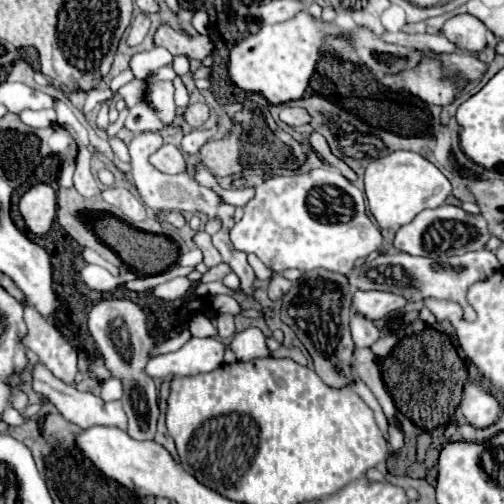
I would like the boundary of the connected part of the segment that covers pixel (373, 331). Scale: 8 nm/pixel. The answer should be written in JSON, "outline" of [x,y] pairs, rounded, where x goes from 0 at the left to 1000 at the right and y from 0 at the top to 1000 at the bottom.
{"outline":[[[698,621],[694,653],[698,653],[698,673],[706,688],[734,688],[742,677],[754,673],[754,657],[734,633],[722,633],[722,625]]]}

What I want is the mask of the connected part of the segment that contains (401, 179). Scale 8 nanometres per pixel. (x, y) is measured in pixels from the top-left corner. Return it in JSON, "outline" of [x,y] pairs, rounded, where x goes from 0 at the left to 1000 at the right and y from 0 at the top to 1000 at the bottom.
{"outline":[[[782,300],[774,308],[766,308],[762,315],[738,319],[722,343],[722,367],[726,367],[726,395],[734,407],[734,419],[758,454],[790,454],[790,450],[813,442],[833,419],[873,411],[897,383],[897,367],[877,347],[877,339],[865,327],[857,327],[849,315],[841,315],[837,308],[817,304],[817,300]]]}

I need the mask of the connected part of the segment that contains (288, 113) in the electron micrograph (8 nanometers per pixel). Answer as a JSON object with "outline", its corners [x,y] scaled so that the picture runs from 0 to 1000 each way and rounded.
{"outline":[[[563,208],[560,220],[556,220],[556,236],[575,248],[575,252],[595,252],[595,248],[611,248],[615,244],[615,228],[611,220],[603,220],[599,212],[575,212],[575,208]]]}

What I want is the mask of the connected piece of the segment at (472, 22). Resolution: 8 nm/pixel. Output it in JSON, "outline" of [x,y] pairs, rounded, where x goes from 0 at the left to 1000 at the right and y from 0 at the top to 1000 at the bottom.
{"outline":[[[905,30],[889,38],[877,54],[877,65],[921,105],[956,105],[968,89],[968,58],[940,30]]]}

